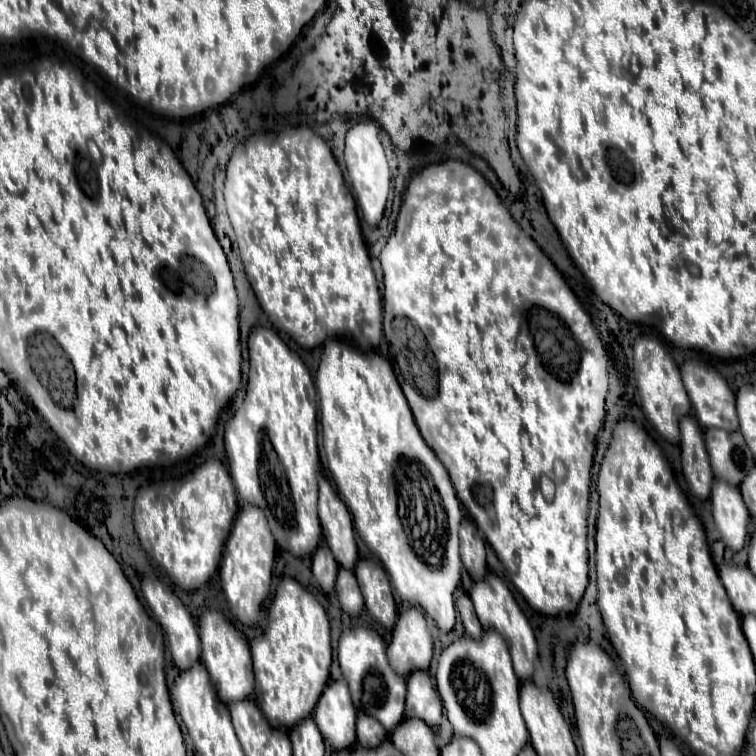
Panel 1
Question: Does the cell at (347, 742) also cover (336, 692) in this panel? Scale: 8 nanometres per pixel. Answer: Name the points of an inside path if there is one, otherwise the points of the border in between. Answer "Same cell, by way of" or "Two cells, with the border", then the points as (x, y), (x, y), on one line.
Same cell, by way of (342, 739)

